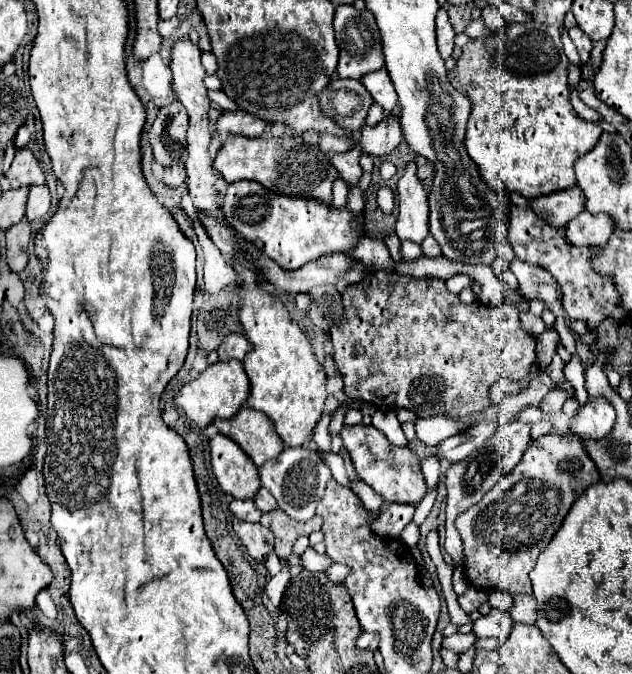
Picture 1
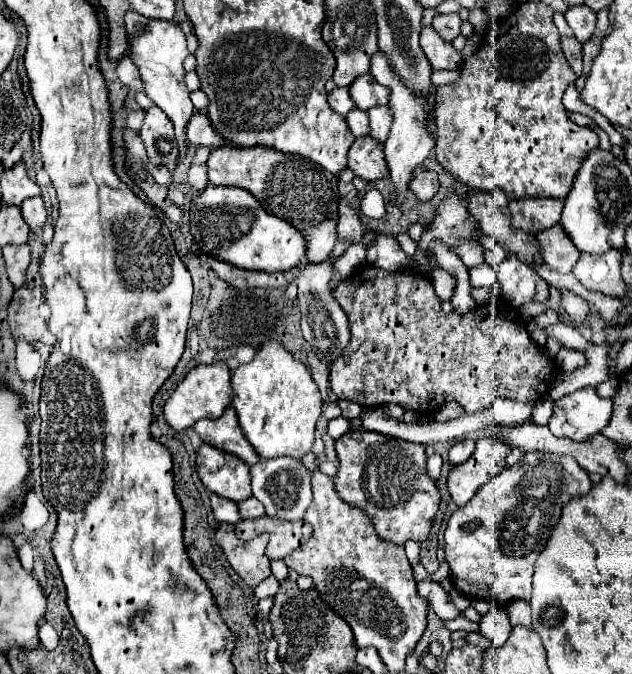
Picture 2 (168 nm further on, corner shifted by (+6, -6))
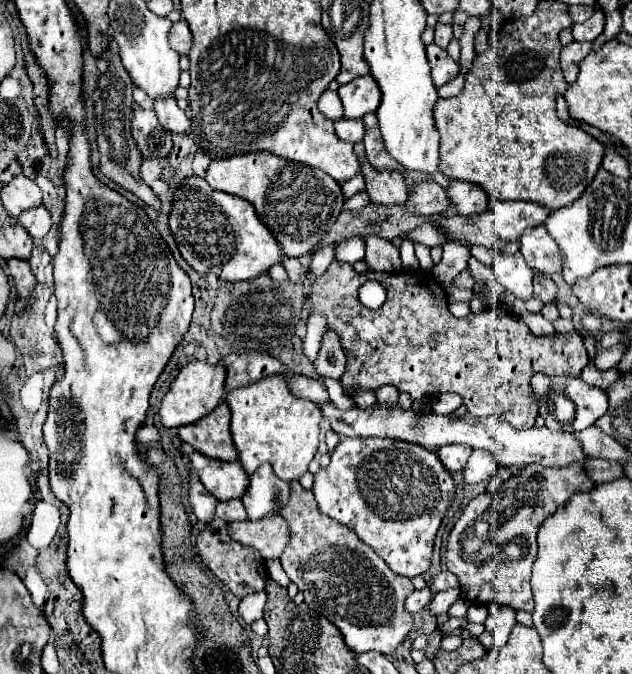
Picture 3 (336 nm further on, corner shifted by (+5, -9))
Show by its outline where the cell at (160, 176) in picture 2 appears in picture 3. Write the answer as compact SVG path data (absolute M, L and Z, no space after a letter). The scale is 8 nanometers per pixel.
M144 159L142 165L140 165L140 177L144 183L150 183L150 181L156 181L160 179L160 173L162 173L162 165L156 161L156 159Z

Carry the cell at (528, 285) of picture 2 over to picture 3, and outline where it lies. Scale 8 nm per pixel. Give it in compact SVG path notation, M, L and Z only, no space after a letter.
M500 251L492 269L498 281L518 299L526 301L528 297L532 297L532 269L526 267L526 261L522 259L520 253L508 255Z

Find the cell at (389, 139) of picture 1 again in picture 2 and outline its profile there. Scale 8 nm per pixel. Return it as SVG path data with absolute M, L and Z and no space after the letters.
M361 136L353 142L347 154L349 168L363 180L373 182L379 178L385 178L389 174L387 162L383 158L383 144L377 144L377 140L369 136Z

